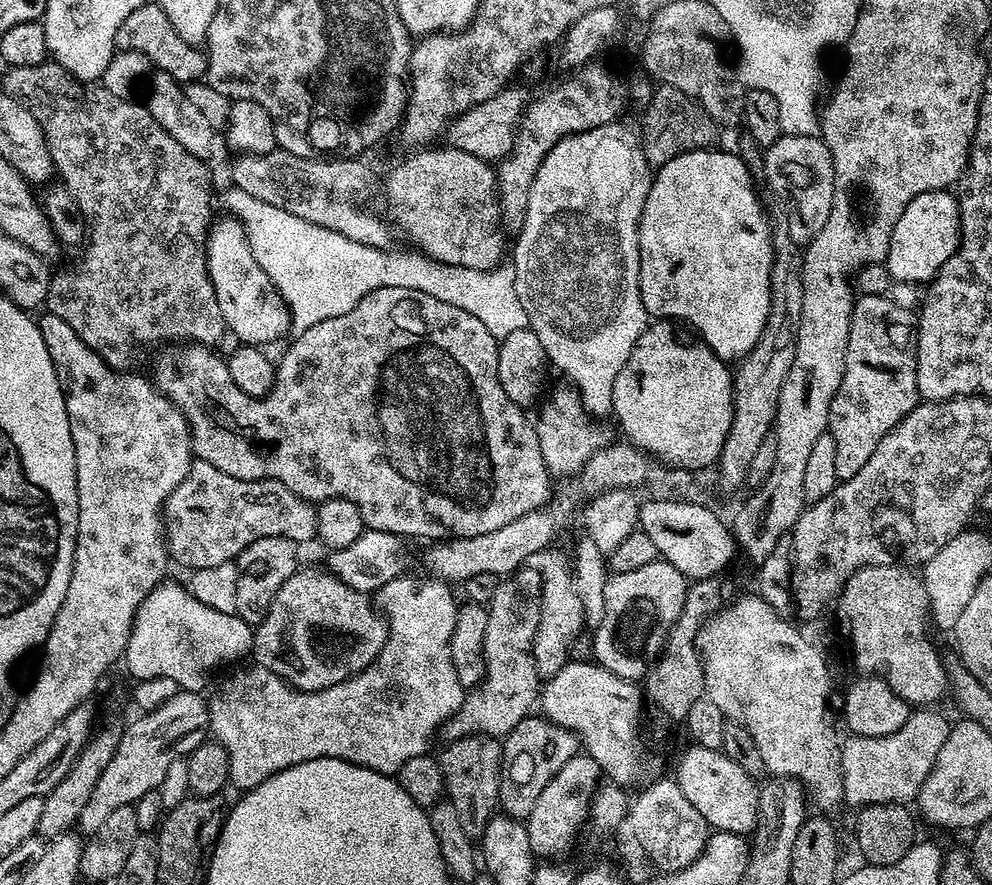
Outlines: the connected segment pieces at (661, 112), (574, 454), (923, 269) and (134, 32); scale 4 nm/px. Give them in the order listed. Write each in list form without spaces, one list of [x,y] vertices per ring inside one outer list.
[[[660,84],[657,92],[648,100],[644,108],[644,121],[638,127],[640,147],[644,149],[644,157],[649,169],[659,170],[674,158],[687,152],[698,152],[713,147],[718,125],[712,121],[710,114],[691,100],[682,90],[674,90],[674,86]]]
[[[556,388],[548,396],[548,401],[540,408],[540,417],[535,417],[534,427],[542,458],[553,477],[571,478],[588,465],[588,460],[605,447],[606,439],[595,428],[593,417],[584,409],[582,398],[575,388]]]
[[[948,190],[918,194],[918,198],[914,198],[906,210],[902,210],[902,218],[898,218],[898,226],[894,226],[886,261],[890,276],[893,281],[905,280],[908,284],[931,282],[960,247],[960,238],[960,206],[957,197]]]
[[[146,2],[138,10],[134,10],[133,14],[122,22],[115,40],[119,51],[137,50],[146,54],[157,71],[170,74],[181,84],[201,81],[207,73],[208,57],[205,51],[186,42],[166,16],[164,9],[155,2]]]

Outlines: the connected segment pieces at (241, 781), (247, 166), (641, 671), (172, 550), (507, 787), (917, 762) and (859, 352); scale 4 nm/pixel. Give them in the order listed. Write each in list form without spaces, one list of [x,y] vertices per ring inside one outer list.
[[[399,578],[388,581],[386,582],[386,586],[380,588],[378,593],[380,604],[378,600],[378,608],[385,621],[387,621],[388,637],[376,661],[366,670],[362,670],[356,676],[351,676],[349,680],[343,680],[334,686],[323,688],[317,692],[300,692],[278,674],[274,674],[270,670],[263,668],[262,665],[252,662],[249,663],[249,668],[238,669],[233,676],[226,677],[217,686],[212,700],[210,696],[210,699],[207,701],[208,727],[216,743],[224,747],[226,754],[230,758],[230,774],[228,778],[233,789],[235,787],[240,788],[239,790],[256,788],[262,782],[266,782],[266,778],[270,778],[290,766],[298,766],[302,762],[310,762],[318,758],[338,758],[339,760],[345,760],[363,768],[369,768],[375,772],[396,774],[399,773],[402,766],[406,766],[406,762],[410,762],[410,758],[418,758],[419,756],[425,755],[431,749],[428,747],[432,744],[432,735],[435,732],[437,735],[443,729],[444,724],[463,706],[466,695],[466,689],[460,684],[460,679],[458,678],[458,670],[454,670],[454,662],[450,658],[450,638],[454,634],[458,603],[456,604],[455,594],[448,589],[451,587],[443,580],[427,578],[428,580],[424,580],[419,584],[416,580],[406,579]]]
[[[279,150],[261,156],[240,154],[235,159],[231,183],[246,194],[371,248],[387,249],[391,245],[389,221],[363,206],[366,199],[378,192],[378,180],[372,177],[363,159],[311,160]]]
[[[659,558],[639,570],[609,575],[605,582],[605,613],[592,640],[595,663],[623,680],[643,681],[664,651],[670,630],[682,614],[689,587],[688,577]]]
[[[199,458],[193,459],[188,476],[182,483],[175,488],[168,500],[164,503],[162,515],[166,525],[166,539],[168,542],[168,550],[173,561],[176,560],[180,564],[185,564],[188,570],[197,568],[209,568],[210,566],[222,566],[223,564],[235,561],[242,550],[246,550],[246,546],[250,546],[250,542],[258,542],[258,538],[270,538],[271,536],[281,536],[282,538],[290,538],[297,546],[304,546],[311,540],[317,539],[316,535],[316,510],[311,500],[303,500],[298,498],[298,494],[294,494],[294,490],[286,490],[286,486],[282,486],[282,482],[277,480],[239,480],[238,478],[230,478],[230,474],[222,474],[222,470],[218,470],[218,466],[210,466],[210,462]]]
[[[529,714],[518,722],[502,740],[500,749],[500,802],[503,815],[512,816],[521,822],[527,821],[534,802],[550,783],[550,778],[581,751],[580,739],[569,728],[545,718]]]
[[[916,710],[902,730],[885,736],[849,735],[840,749],[840,777],[844,787],[843,803],[861,810],[870,804],[903,804],[915,801],[926,778],[932,773],[938,752],[946,743],[950,720],[940,712]]]
[[[888,294],[883,296],[861,295],[852,306],[844,377],[842,378],[842,386],[838,386],[838,394],[834,394],[834,402],[830,406],[830,418],[828,419],[828,431],[832,433],[834,446],[838,446],[838,454],[834,457],[834,466],[838,470],[838,481],[840,482],[854,478],[854,474],[858,474],[858,470],[862,470],[862,466],[866,466],[866,462],[870,462],[870,454],[874,454],[874,450],[878,450],[878,442],[882,442],[882,438],[886,438],[886,434],[890,434],[890,430],[894,426],[898,426],[898,422],[902,422],[902,418],[906,418],[906,414],[910,414],[910,410],[914,410],[920,400],[920,391],[916,381],[916,325],[918,316],[913,309],[911,312],[910,309],[895,304],[891,298],[892,296]]]

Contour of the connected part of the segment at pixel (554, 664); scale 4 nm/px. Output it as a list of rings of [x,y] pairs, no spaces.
[[[541,554],[533,556],[530,564],[539,569],[543,580],[540,586],[538,605],[540,609],[540,625],[537,628],[536,639],[532,644],[533,658],[536,660],[537,670],[541,677],[547,678],[558,674],[564,665],[569,663],[568,651],[576,640],[580,631],[585,631],[582,599],[578,596],[576,583],[573,580],[573,569],[563,564],[556,556]]]

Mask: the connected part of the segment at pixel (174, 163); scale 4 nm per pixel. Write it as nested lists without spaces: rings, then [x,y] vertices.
[[[45,62],[38,66],[9,67],[8,73],[2,80],[2,87],[14,99],[26,106],[30,114],[42,126],[42,134],[46,138],[48,153],[52,159],[52,167],[59,183],[67,188],[68,192],[78,202],[78,210],[84,215],[86,229],[86,243],[83,245],[84,257],[80,260],[80,269],[77,272],[56,272],[48,283],[48,293],[44,299],[47,311],[58,314],[62,322],[73,328],[74,334],[86,342],[92,350],[100,355],[106,363],[117,370],[128,370],[133,367],[132,359],[136,356],[136,348],[144,348],[147,344],[165,342],[191,342],[205,346],[216,346],[223,336],[226,336],[222,309],[218,307],[218,298],[208,273],[208,234],[212,216],[212,176],[208,173],[208,164],[196,157],[196,153],[185,150],[179,142],[174,142],[162,126],[150,114],[150,110],[143,103],[135,104],[135,99],[118,98],[118,94],[110,94],[103,83],[85,82],[67,72],[62,65],[55,62]]]

